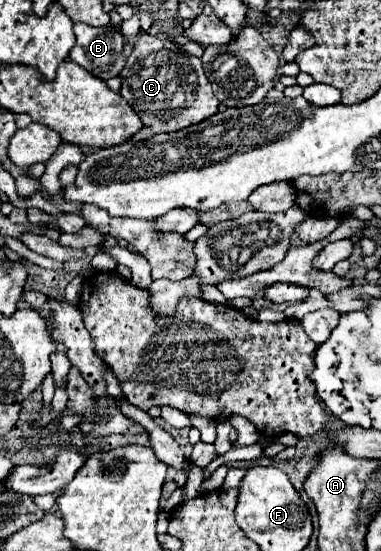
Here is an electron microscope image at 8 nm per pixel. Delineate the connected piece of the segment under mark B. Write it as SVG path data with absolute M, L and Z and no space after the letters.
M74 23L76 45L70 51L70 59L100 79L120 75L124 67L122 33L108 27L88 27L86 23Z

